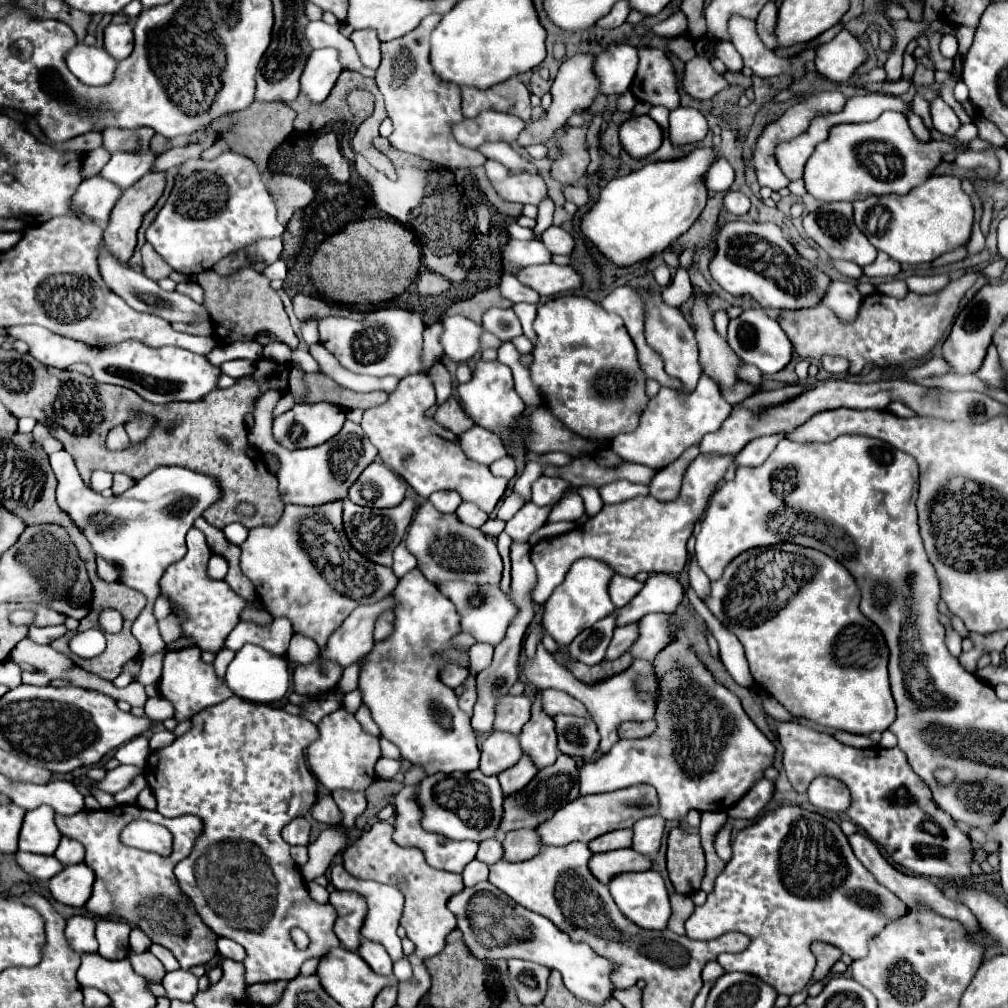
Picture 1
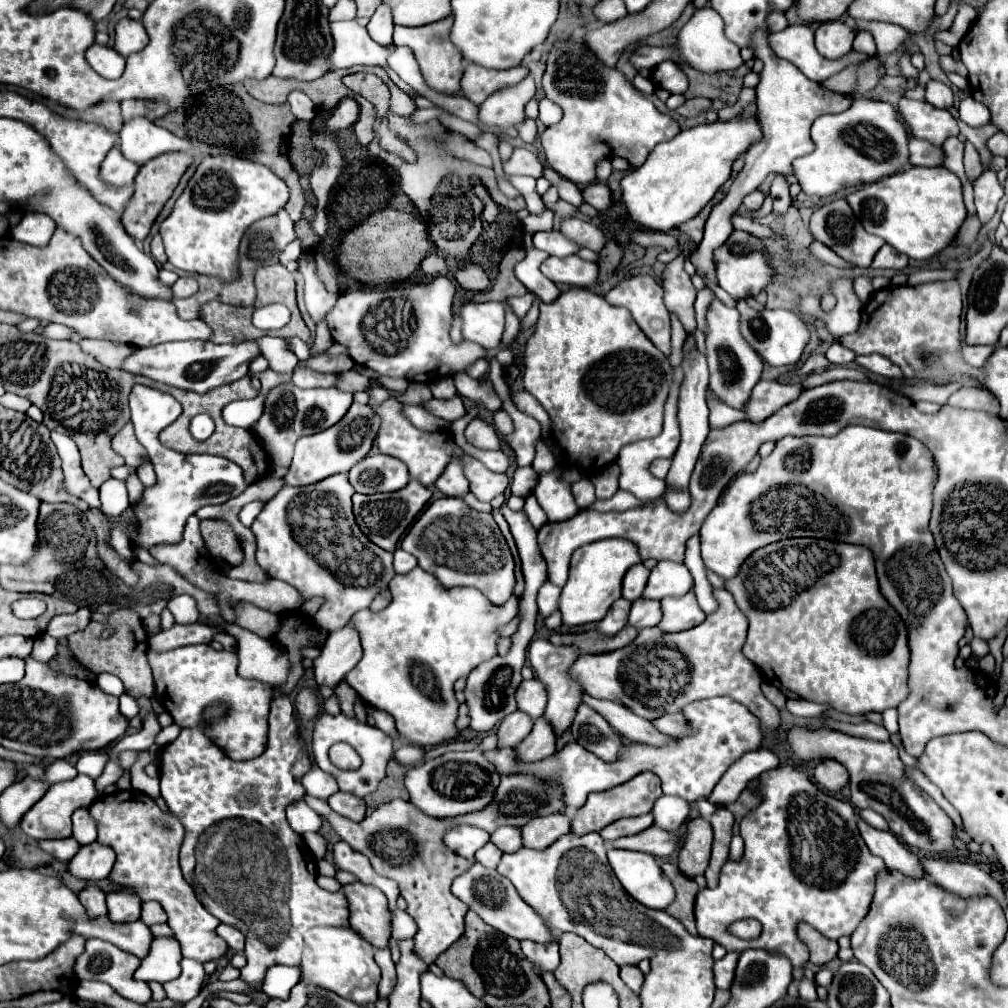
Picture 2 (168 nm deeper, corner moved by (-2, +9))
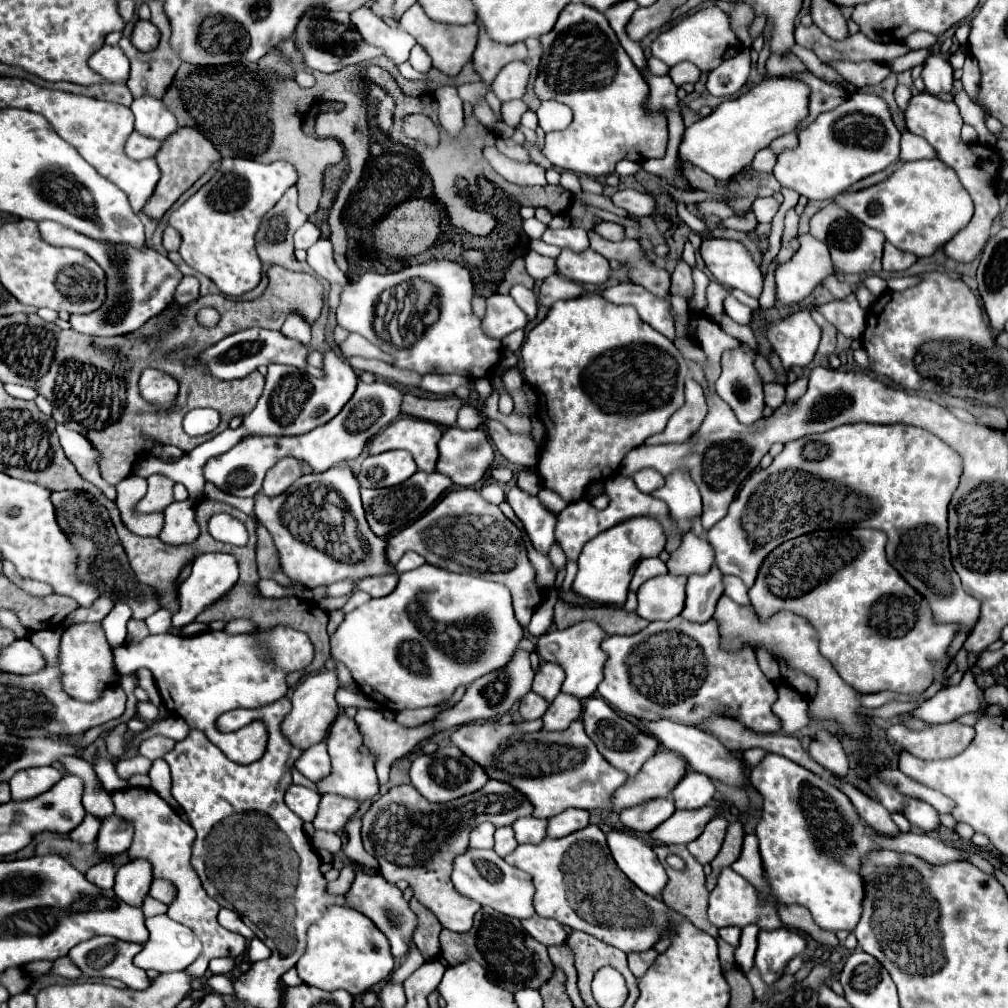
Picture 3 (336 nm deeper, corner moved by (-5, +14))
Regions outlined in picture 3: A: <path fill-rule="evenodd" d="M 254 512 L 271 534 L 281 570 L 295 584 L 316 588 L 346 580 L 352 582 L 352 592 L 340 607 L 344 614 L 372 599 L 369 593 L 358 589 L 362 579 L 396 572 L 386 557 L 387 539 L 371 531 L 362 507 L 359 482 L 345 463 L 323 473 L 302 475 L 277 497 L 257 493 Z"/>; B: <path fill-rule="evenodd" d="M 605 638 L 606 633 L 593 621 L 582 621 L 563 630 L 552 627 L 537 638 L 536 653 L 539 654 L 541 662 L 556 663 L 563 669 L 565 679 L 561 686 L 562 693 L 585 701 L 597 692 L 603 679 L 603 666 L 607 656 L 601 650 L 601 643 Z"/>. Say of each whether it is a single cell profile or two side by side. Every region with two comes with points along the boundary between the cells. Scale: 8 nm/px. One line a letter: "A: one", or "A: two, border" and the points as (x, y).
A: one
B: one

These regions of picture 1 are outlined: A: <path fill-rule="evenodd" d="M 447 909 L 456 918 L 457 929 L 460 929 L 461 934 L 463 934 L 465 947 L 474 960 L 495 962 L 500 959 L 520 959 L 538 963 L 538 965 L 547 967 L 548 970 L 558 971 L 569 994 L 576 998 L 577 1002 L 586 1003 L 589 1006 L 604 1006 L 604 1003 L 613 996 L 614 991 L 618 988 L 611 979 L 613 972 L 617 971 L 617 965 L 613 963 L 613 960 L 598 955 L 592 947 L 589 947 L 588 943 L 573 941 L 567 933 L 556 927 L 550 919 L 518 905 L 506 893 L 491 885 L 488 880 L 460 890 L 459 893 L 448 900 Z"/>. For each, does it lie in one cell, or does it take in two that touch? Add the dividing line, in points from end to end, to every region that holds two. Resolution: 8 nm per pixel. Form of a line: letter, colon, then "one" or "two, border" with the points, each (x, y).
A: one

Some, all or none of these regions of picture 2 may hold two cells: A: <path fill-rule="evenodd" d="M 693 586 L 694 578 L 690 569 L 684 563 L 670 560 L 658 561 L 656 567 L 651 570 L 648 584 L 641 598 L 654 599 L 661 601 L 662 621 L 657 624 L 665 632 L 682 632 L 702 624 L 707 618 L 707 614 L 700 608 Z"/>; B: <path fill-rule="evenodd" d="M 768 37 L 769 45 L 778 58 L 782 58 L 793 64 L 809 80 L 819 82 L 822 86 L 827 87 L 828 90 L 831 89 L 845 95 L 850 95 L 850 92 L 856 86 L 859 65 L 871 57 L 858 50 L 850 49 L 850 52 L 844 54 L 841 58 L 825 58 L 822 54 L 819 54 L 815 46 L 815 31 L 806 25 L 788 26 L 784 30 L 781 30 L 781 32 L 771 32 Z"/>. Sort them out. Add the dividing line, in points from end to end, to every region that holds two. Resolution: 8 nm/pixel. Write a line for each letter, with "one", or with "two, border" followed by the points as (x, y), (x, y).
A: two, border (692, 589), (678, 596), (666, 596), (660, 600)
B: two, border (858, 65), (852, 64), (821, 83)

